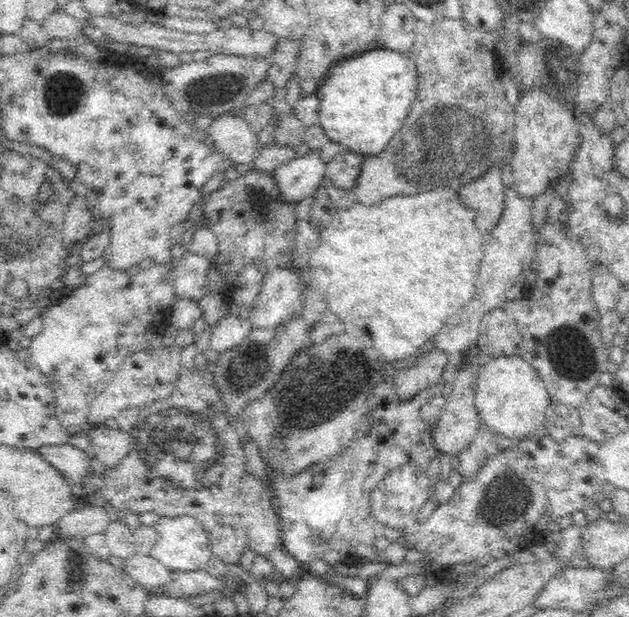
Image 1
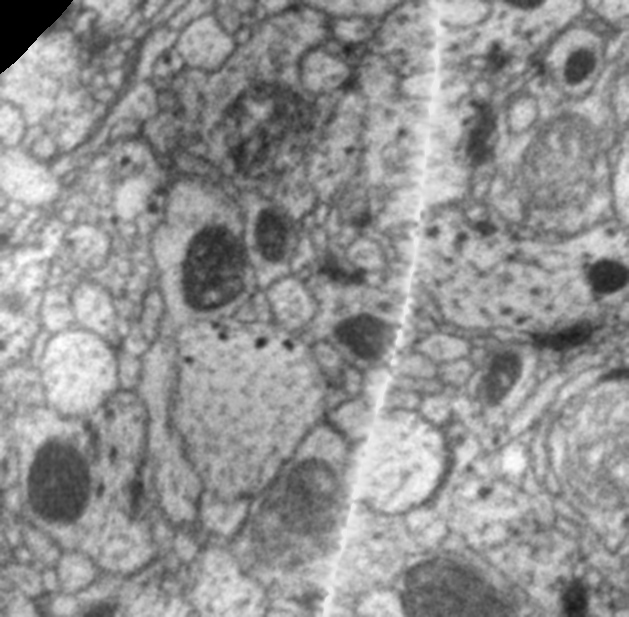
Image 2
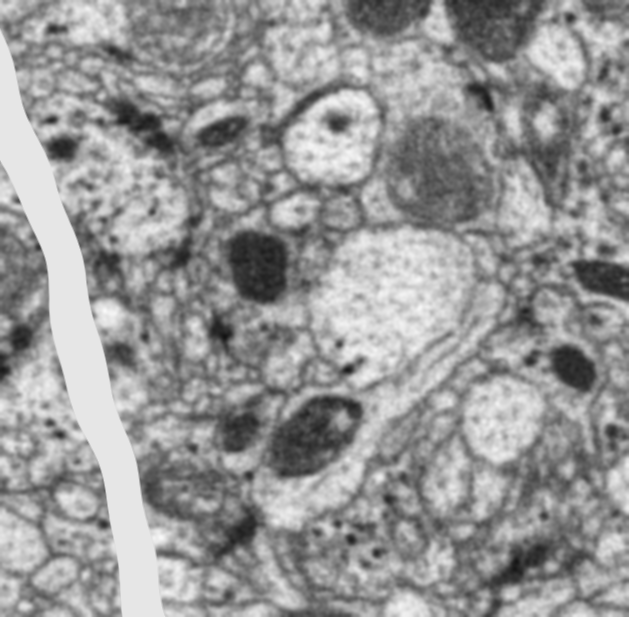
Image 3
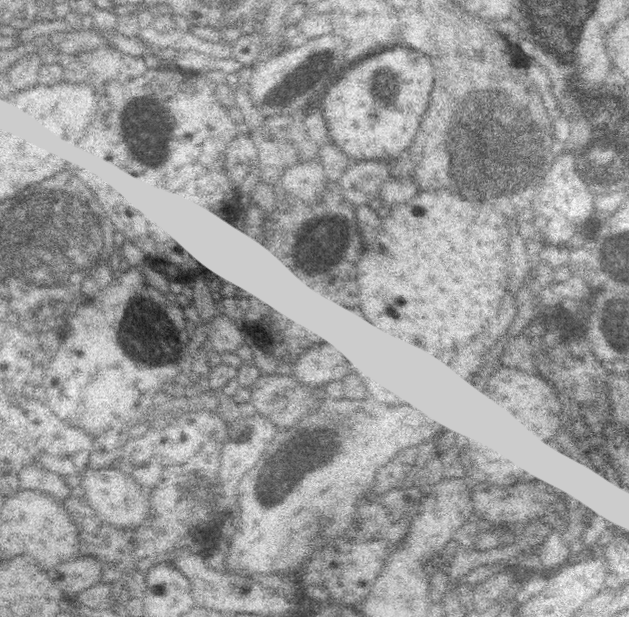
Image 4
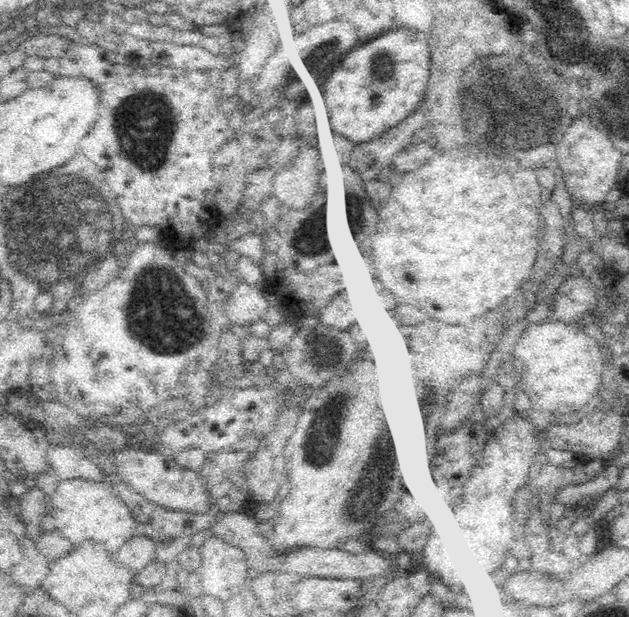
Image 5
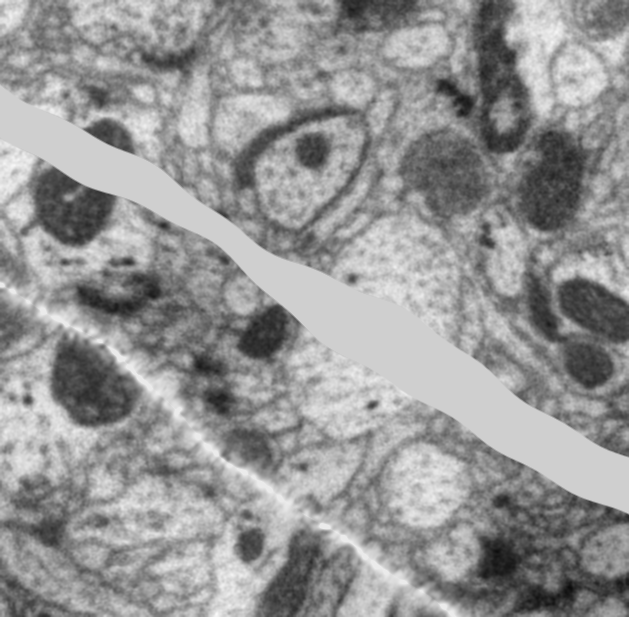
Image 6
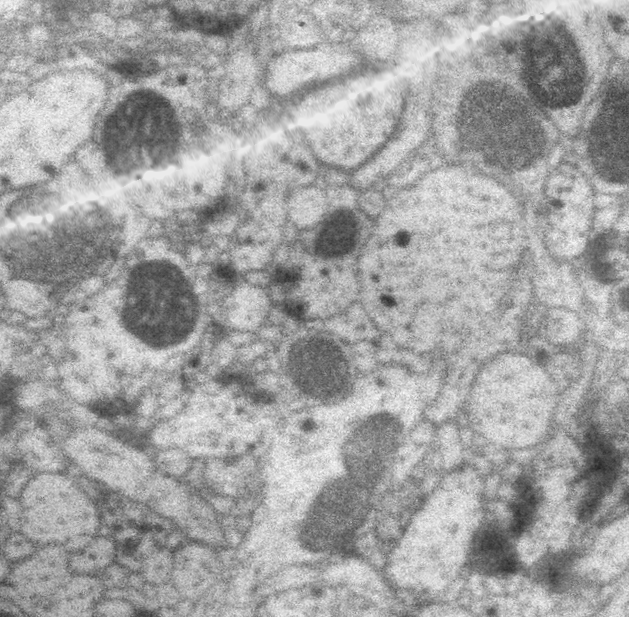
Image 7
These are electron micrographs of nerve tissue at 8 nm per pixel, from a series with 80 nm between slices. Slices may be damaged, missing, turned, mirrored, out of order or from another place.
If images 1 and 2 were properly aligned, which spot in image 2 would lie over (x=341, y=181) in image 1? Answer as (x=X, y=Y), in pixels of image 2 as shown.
(x=349, y=407)

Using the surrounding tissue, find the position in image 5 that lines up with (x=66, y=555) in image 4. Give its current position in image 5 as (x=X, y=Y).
(x=126, y=535)

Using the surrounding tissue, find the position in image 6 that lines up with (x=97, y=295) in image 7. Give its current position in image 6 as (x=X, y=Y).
(x=29, y=353)

